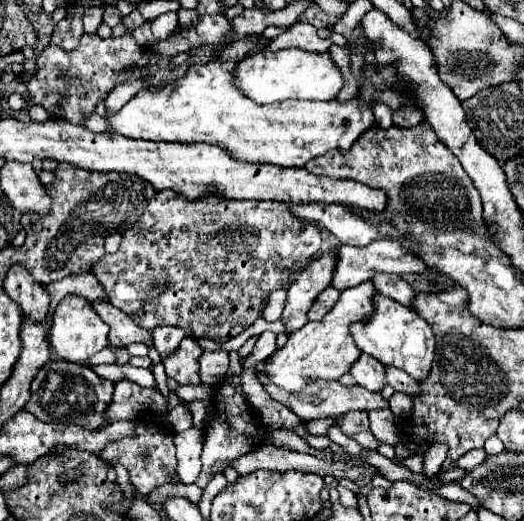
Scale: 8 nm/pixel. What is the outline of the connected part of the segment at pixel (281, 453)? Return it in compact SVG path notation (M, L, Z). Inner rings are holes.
M262 445L256 451L242 455L238 459L234 459L232 463L228 463L232 467L236 467L238 475L246 475L250 471L256 469L270 469L270 471L304 471L304 473L316 473L320 477L332 475L336 479L344 477L344 479L352 479L356 481L360 487L370 483L370 477L378 471L372 465L366 467L350 467L342 461L336 463L326 463L320 461L308 453L296 453L296 451L286 451L286 449L278 449L272 445Z

